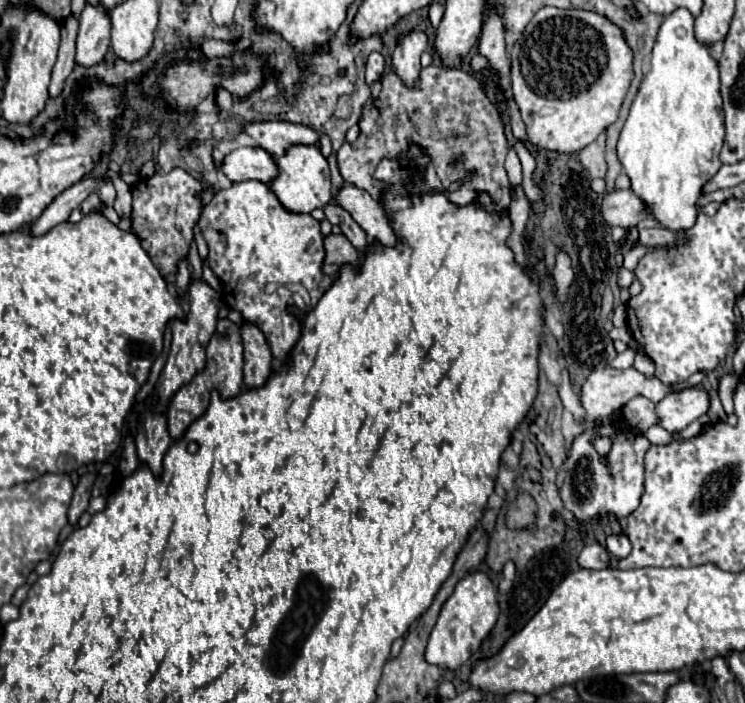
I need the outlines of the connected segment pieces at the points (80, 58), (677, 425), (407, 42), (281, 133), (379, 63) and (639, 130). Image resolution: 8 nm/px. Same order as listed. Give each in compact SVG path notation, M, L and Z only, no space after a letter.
M85 5L79 15L79 35L77 35L77 63L91 67L103 61L105 53L111 49L111 23L109 13L101 5Z
M703 387L685 389L681 393L671 393L661 403L655 405L655 415L659 419L657 425L667 429L669 433L685 429L689 423L707 413L709 395Z
M407 31L397 37L393 51L393 69L407 83L413 85L419 77L419 57L429 47L425 31Z
M259 121L245 125L243 131L257 143L257 147L269 151L275 157L283 155L285 149L295 143L303 143L303 145L319 143L319 137L311 127L285 123L285 121Z
M373 51L369 57L367 57L367 71L365 71L365 79L367 79L367 85L371 85L373 81L381 79L385 73L385 59L381 53Z
M683 7L669 13L661 23L651 53L651 69L641 81L617 143L617 155L631 179L631 189L647 203L651 215L657 217L663 227L675 231L693 227L699 213L697 199L701 197L701 187L719 171L719 151L725 139L719 63L711 57L709 45L697 41L693 23L695 17Z

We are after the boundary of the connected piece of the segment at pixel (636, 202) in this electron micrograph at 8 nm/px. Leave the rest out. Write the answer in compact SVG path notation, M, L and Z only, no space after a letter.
M631 189L625 191L613 191L603 199L601 205L603 211L603 219L611 225L611 227L635 227L643 217L645 217L645 207L641 207L641 199L637 199L637 195L633 195Z

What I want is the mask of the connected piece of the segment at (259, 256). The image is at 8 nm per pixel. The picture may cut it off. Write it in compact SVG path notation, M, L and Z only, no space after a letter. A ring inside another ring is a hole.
M245 181L233 183L229 189L221 189L213 195L211 203L203 207L199 229L209 247L209 267L223 283L227 305L265 333L273 357L283 363L301 335L301 325L287 313L287 305L297 305L307 311L297 287L309 291L311 303L317 303L323 291L333 283L333 279L321 271L325 249L319 221L311 215L285 211L269 183ZM269 283L277 285L273 293L265 291Z

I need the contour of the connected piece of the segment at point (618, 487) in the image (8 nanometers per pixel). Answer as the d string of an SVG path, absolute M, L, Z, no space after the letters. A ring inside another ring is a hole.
M621 427L613 437L609 467L605 467L601 465L599 455L591 445L593 437L595 431L585 431L569 447L569 457L563 463L567 477L565 483L559 487L563 505L579 521L585 521L589 517L599 517L605 521L607 515L625 517L639 507L643 495L643 455L649 449L649 441L643 435Z

